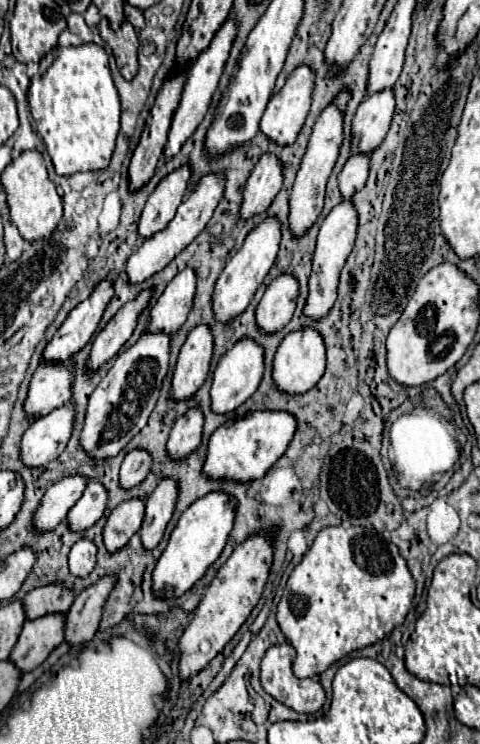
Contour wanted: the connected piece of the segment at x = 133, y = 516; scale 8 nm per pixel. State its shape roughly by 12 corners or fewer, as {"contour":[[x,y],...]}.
{"contour":[[145,499],[119,503],[103,529],[109,551],[141,529]]}

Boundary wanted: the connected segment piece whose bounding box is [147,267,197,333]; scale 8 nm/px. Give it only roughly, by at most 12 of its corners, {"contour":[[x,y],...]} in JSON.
{"contour":[[177,273],[147,331],[175,333],[193,307],[197,275]]}

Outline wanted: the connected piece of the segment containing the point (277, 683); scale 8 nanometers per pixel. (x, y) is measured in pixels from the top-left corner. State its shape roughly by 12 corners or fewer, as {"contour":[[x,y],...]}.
{"contour":[[289,643],[269,647],[261,685],[297,713],[315,713],[325,691],[293,675]]}

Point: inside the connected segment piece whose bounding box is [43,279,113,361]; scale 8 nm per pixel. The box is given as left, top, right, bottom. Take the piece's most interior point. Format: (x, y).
(74, 334)

